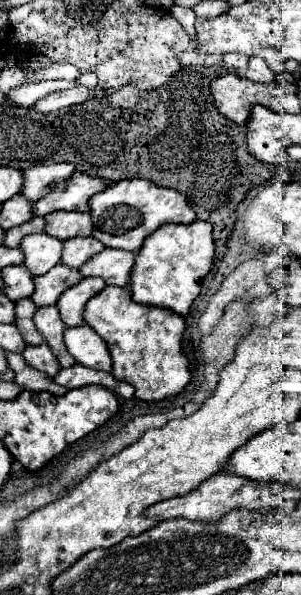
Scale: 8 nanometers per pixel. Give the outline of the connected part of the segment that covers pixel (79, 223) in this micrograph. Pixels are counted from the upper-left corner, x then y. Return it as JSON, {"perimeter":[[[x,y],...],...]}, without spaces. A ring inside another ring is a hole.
{"perimeter":[[[54,212],[46,216],[46,234],[68,240],[76,236],[92,236],[92,216],[90,212]]]}

